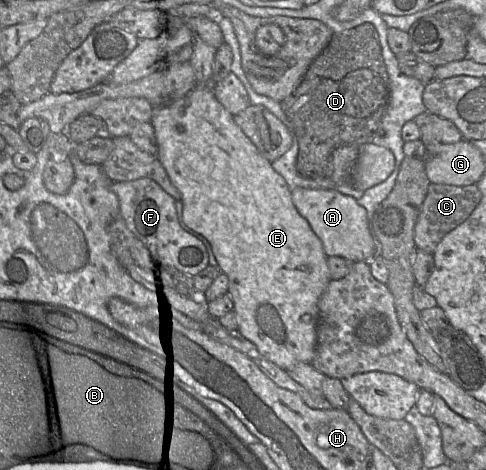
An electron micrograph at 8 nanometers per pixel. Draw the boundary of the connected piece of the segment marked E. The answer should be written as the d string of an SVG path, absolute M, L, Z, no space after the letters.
M198 84L185 96L166 105L153 108L150 123L154 128L158 144L157 158L165 168L171 182L182 194L184 223L210 242L220 271L228 277L228 295L234 302L233 310L237 317L240 333L255 344L262 356L282 369L291 368L298 363L311 363L317 344L318 301L332 279L327 265L328 256L324 252L322 242L308 221L300 215L294 206L291 190L285 179L273 169L271 163L261 155L251 140L237 126L234 116L217 100L211 84Z

